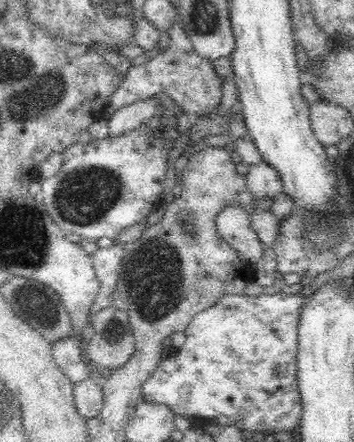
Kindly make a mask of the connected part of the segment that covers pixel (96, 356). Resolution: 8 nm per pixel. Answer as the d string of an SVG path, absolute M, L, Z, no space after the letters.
M112 306L102 309L95 315L89 314L95 335L87 344L90 360L100 368L117 369L134 354L135 339L125 308Z

